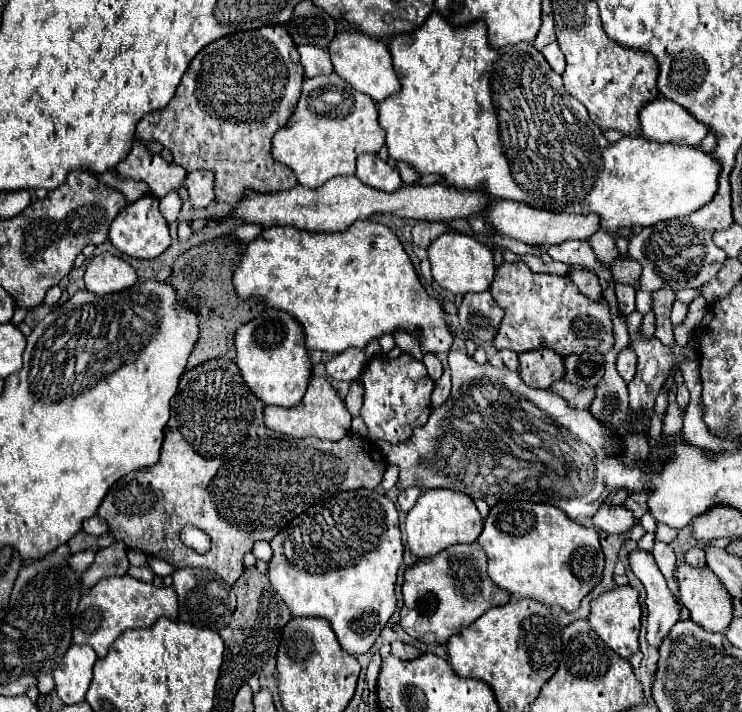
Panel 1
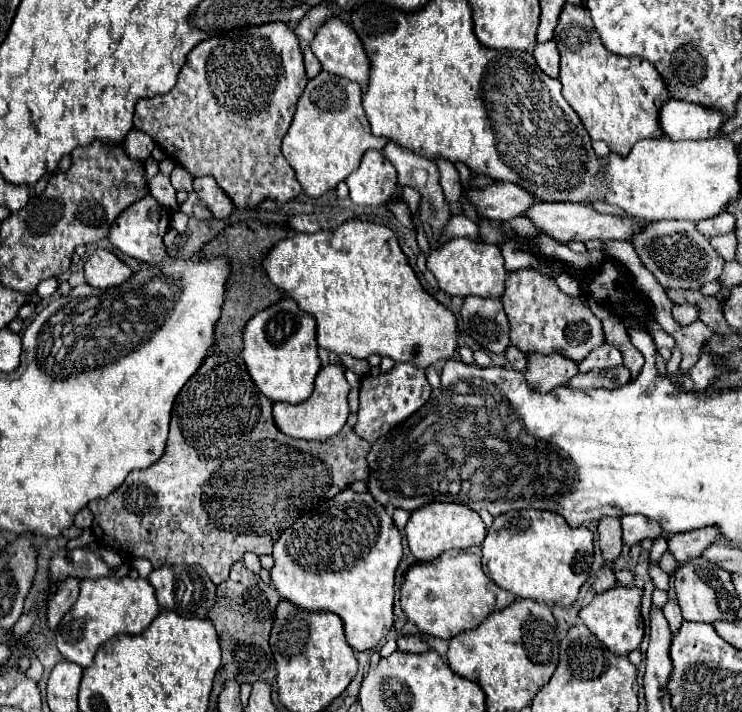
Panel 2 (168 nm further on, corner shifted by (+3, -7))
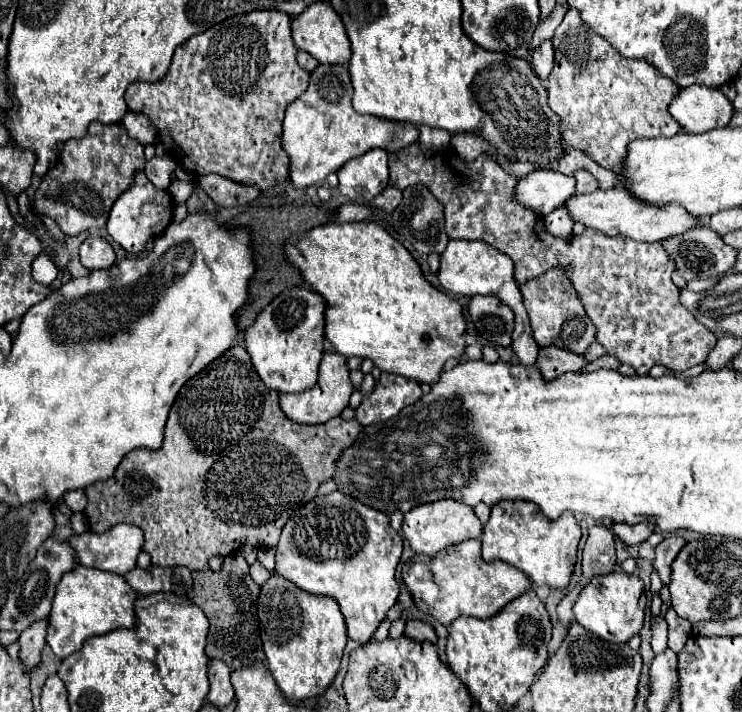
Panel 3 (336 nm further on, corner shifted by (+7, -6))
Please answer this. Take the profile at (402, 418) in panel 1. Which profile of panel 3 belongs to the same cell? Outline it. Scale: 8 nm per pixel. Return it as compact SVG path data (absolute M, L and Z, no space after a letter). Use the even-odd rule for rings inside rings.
M381 373L375 381L373 393L365 395L355 411L355 419L367 427L379 421L387 421L397 415L405 405L415 403L421 397L421 385L415 379L407 379L393 373Z

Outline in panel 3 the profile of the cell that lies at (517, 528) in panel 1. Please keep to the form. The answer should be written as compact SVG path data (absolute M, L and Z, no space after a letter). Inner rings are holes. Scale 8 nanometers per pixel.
M501 501L491 509L491 517L483 527L481 557L487 563L501 559L521 569L535 587L549 585L553 589L565 589L577 563L579 539L581 527L569 513L557 521L549 521L541 509L529 501Z

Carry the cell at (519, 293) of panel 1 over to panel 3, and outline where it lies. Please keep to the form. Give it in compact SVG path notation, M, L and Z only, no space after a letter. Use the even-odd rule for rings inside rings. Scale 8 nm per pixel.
M551 269L537 279L521 283L519 291L523 295L523 303L529 313L533 339L537 341L539 347L555 345L555 347L567 349L571 353L583 355L587 351L587 347L595 341L595 325L587 317L587 313L581 305L581 299L573 291L563 269Z

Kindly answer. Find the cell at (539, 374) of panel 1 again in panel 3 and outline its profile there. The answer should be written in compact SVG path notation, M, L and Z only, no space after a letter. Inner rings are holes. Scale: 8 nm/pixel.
M543 347L539 349L539 357L535 365L545 381L553 381L563 373L581 371L587 365L587 361L583 355L575 355L561 347Z

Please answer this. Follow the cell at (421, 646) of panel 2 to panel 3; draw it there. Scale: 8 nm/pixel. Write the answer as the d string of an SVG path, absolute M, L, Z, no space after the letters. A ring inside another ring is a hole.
M407 621L407 625L405 625L405 637L413 639L413 641L429 641L429 643L437 641L433 627L427 625L427 623L423 623L423 621Z

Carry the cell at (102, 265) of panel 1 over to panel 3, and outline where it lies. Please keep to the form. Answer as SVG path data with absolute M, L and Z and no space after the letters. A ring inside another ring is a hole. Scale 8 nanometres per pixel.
M89 237L85 239L85 243L79 249L79 257L81 263L89 269L89 271L99 271L99 269L109 269L115 265L117 257L113 247L109 245L109 241L101 239L101 237Z

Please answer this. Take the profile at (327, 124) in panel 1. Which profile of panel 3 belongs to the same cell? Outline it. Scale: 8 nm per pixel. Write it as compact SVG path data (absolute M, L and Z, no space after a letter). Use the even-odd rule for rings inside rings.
M319 65L311 73L307 91L287 107L281 145L291 161L289 176L297 189L307 189L311 185L317 185L329 173L337 173L347 161L367 153L369 149L379 147L389 153L397 153L419 139L417 127L401 127L401 123L381 123L381 119L373 119L371 115L357 115L357 111L353 111L353 105L351 105L351 95L353 95L353 87L351 87L349 69L345 65Z

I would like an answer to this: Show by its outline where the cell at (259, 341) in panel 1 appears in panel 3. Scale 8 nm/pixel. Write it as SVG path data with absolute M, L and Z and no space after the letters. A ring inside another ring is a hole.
M305 285L283 291L255 319L245 333L245 349L261 381L277 393L301 393L317 383L319 361L323 355L325 303Z

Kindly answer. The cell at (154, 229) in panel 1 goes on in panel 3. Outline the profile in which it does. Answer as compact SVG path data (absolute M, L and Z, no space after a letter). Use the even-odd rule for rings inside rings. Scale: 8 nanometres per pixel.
M137 173L135 185L129 187L129 191L125 191L113 205L109 213L109 221L107 221L107 231L113 237L113 241L117 241L125 251L139 255L145 251L149 241L153 241L167 229L167 225L171 223L171 217L173 217L171 195L167 191L157 189L145 177L145 173Z

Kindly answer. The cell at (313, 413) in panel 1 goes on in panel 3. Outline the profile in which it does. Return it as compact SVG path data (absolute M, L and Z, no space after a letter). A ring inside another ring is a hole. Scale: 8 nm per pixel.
M325 353L321 359L317 385L309 391L303 391L303 393L281 393L279 405L281 405L281 411L295 423L321 425L321 423L329 421L331 417L339 415L349 405L351 393L353 393L353 385L349 381L349 369L347 369L345 357L337 355L337 353Z

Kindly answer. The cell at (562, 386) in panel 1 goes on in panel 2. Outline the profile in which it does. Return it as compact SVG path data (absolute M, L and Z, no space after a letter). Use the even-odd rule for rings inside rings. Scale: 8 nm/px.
M621 364L617 368L611 370L593 370L593 372L585 372L585 374L577 374L571 378L569 386L577 388L577 390L585 390L585 388L617 388L627 384L631 378L631 372Z

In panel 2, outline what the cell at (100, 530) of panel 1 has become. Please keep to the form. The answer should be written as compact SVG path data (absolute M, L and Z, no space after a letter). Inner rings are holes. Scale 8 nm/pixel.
M83 508L81 512L77 512L77 516L75 516L75 526L77 528L81 528L81 530L85 530L85 528L91 528L91 522L93 522L93 516L91 516L91 510L89 508Z

